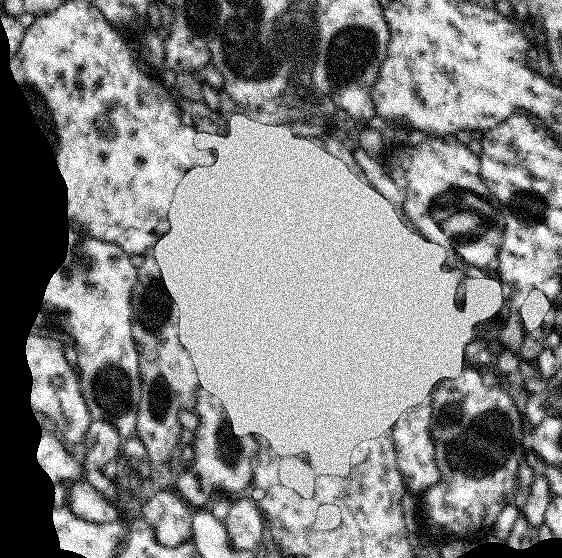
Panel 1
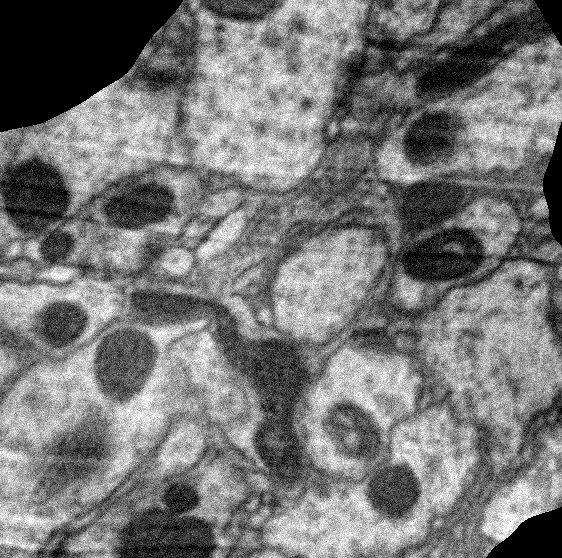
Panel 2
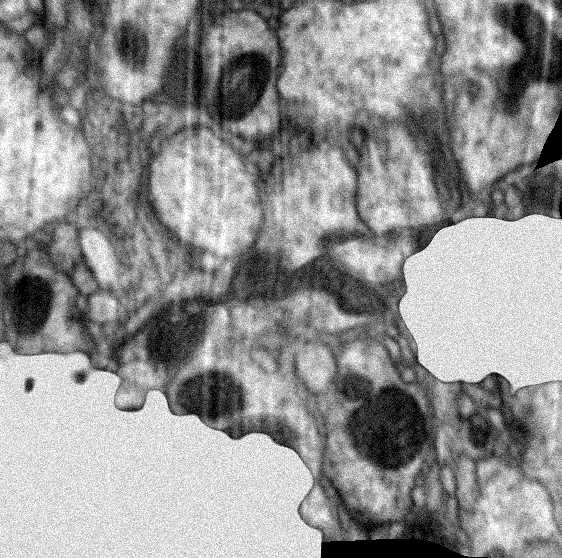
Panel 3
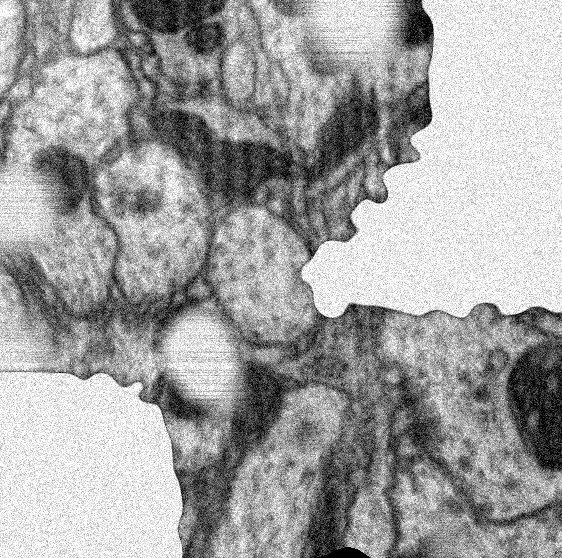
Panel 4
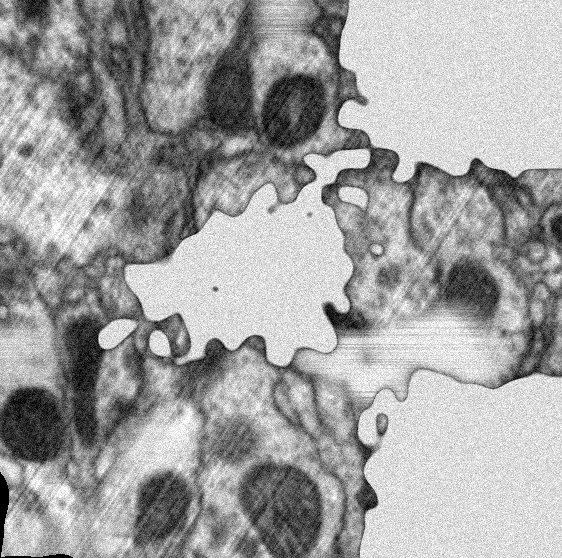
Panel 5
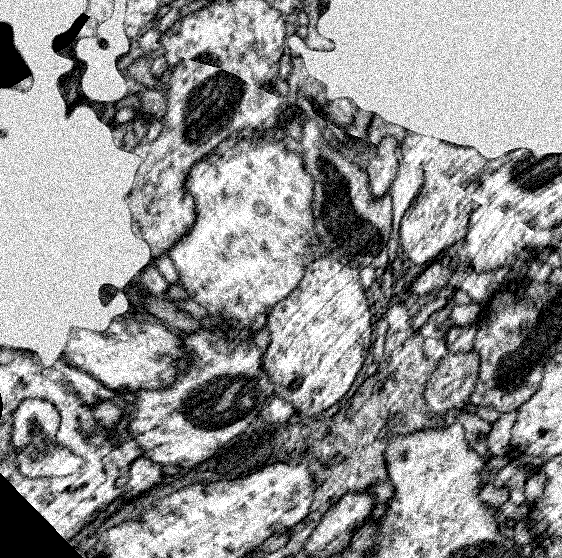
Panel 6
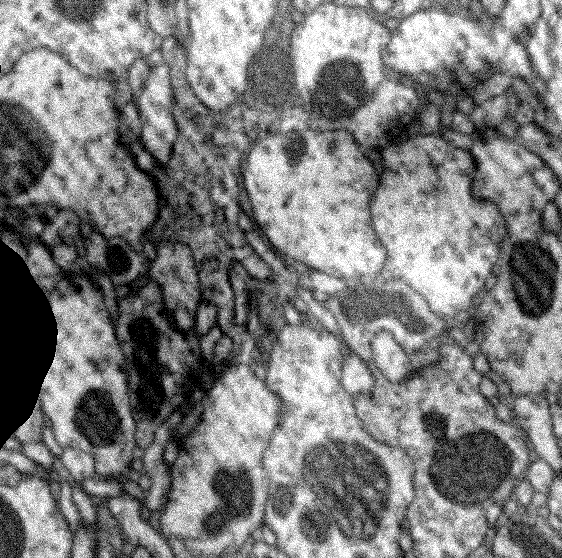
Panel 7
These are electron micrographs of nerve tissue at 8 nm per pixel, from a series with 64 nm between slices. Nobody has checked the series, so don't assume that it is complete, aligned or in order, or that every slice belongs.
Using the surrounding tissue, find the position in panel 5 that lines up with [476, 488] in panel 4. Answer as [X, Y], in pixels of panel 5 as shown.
[18, 68]

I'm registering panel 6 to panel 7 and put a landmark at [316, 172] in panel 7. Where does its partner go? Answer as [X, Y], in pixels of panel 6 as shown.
[301, 352]

